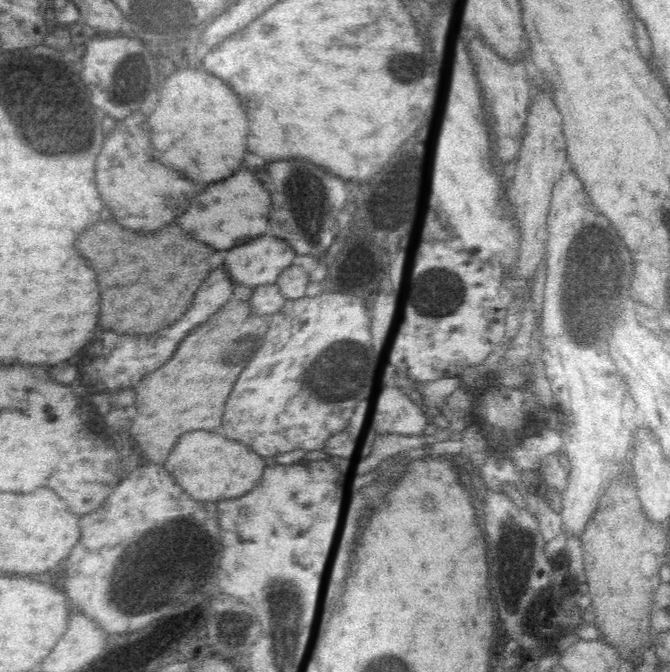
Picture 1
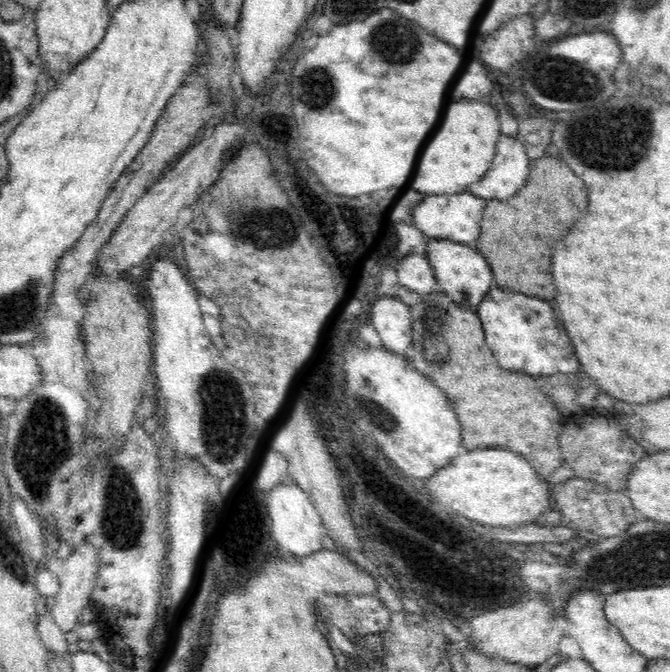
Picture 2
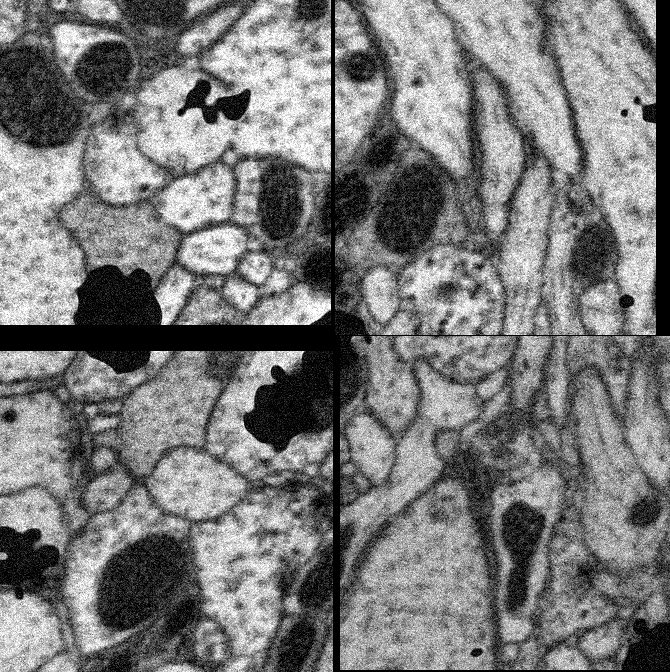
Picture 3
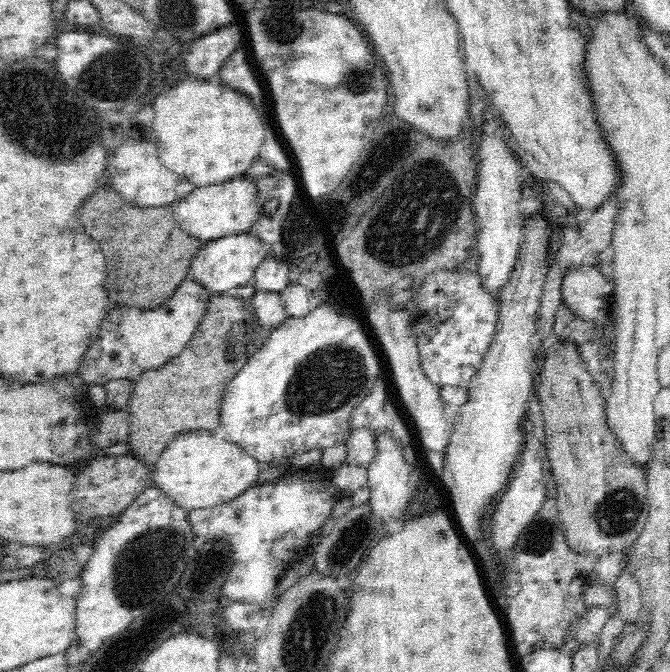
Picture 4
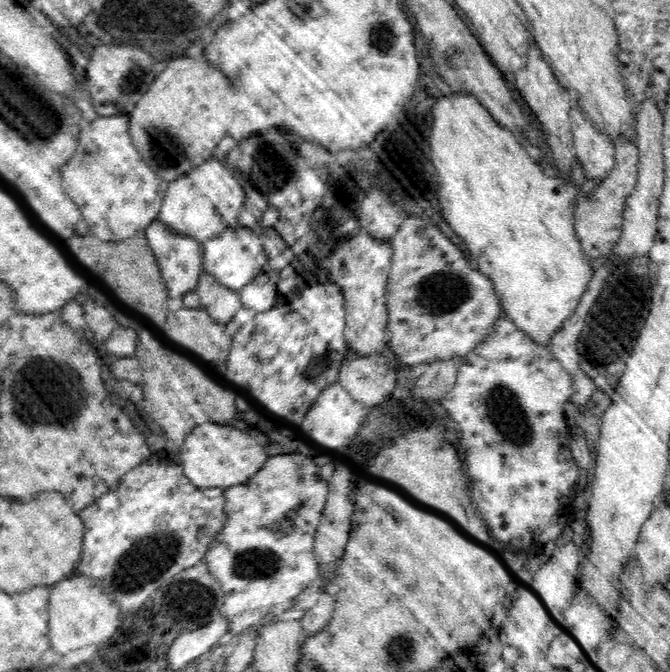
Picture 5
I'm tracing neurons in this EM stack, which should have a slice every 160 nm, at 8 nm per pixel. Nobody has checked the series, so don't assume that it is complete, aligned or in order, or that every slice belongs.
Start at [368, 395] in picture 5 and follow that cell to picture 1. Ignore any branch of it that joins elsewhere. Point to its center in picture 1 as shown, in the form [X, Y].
[391, 413]

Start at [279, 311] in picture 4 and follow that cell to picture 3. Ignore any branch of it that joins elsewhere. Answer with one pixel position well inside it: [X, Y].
[242, 295]

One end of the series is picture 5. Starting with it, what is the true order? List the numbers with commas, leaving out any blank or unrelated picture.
5, 1, 3, 4, 2

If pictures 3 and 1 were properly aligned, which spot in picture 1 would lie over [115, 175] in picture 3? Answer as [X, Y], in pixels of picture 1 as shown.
[137, 194]

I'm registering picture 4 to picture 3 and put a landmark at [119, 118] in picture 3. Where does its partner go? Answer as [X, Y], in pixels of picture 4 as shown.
[136, 125]

